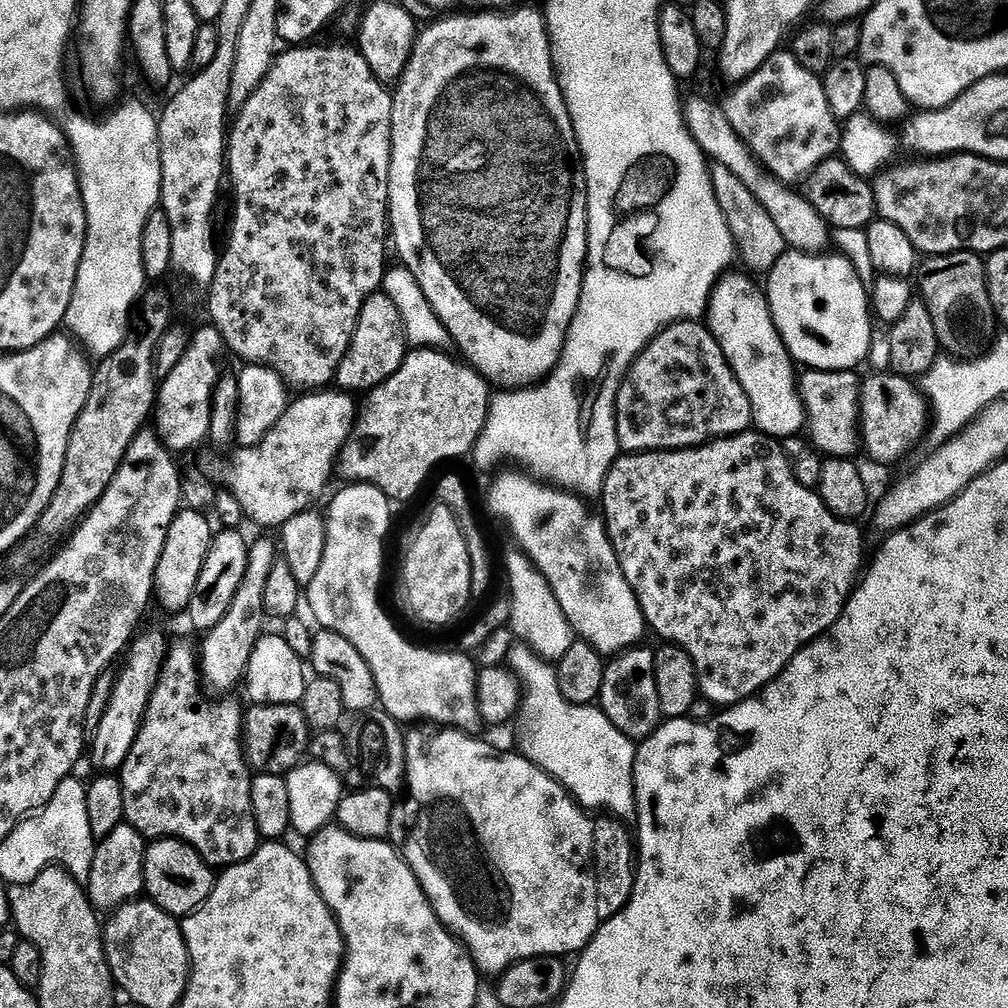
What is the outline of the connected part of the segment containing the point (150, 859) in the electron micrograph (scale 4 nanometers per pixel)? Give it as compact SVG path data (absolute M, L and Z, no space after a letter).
M156 838L144 849L144 892L162 910L177 918L188 916L210 898L217 873L183 840Z

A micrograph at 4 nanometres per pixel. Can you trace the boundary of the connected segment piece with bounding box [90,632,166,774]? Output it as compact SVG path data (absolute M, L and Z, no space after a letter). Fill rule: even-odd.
M160 632L137 635L127 649L128 661L115 677L113 692L110 694L109 705L106 706L101 724L90 736L90 756L92 752L92 764L97 768L97 773L116 774L123 768L138 738L138 730L142 726L150 702L150 694L154 690L157 678L160 677L165 651L166 639L164 640Z

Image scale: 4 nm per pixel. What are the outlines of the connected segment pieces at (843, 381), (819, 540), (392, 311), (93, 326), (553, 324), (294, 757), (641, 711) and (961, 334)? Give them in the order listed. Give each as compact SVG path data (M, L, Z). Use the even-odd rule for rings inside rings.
M804 370L798 376L800 401L804 404L806 436L812 448L825 457L855 457L861 447L860 386L861 377L855 371Z
M749 430L739 432L736 436L716 438L713 439L711 444L701 444L698 448L682 448L678 452L638 452L635 454L621 455L613 462L612 468L608 472L602 493L602 501L603 500L604 508L602 507L602 515L608 526L608 537L614 546L616 557L620 559L622 574L626 578L626 582L636 591L636 597L638 598L640 609L644 615L645 625L647 625L651 631L653 628L653 630L661 636L661 641L674 644L677 648L687 650L696 667L696 677L700 680L699 695L703 697L703 699L705 696L712 704L720 704L719 706L741 704L742 701L748 700L756 695L757 692L763 692L765 686L767 686L771 680L777 680L780 673L783 672L784 667L786 667L804 647L811 644L813 640L817 640L819 636L823 636L824 633L829 632L838 622L838 618L841 614L844 613L844 608L848 604L848 597L852 595L858 583L858 577L861 575L862 565L865 563L864 536L860 533L858 526L860 524L851 520L840 519L826 507L823 498L820 497L819 491L800 485L799 482L796 481L795 475L792 473L792 465L789 458L785 456L783 447L781 447L773 437L765 436L764 433L759 430Z
M383 290L375 292L366 298L362 306L354 338L336 371L335 387L349 394L367 394L387 382L400 369L409 351L407 332L398 307Z
M140 100L119 104L101 120L72 116L62 124L80 175L88 219L82 262L64 324L92 358L114 354L129 339L128 315L146 292L142 230L150 214L160 208L162 158L157 117Z
M513 7L511 10L468 10L463 14L448 14L443 18L436 18L427 25L428 28L416 37L412 56L408 67L398 81L392 98L392 161L390 162L390 182L388 183L388 219L390 221L390 240L396 243L396 252L400 255L399 263L408 268L414 274L422 294L429 300L430 306L437 312L438 318L448 328L451 343L461 348L463 359L472 365L492 386L500 390L515 390L518 388L530 388L539 384L544 377L550 375L556 364L560 361L560 355L564 349L564 343L568 337L568 331L572 325L574 314L578 310L578 302L584 285L584 269L588 259L588 184L584 181L584 166L580 158L580 147L576 141L576 131L570 118L570 110L564 101L564 95L560 89L560 81L556 75L556 66L552 62L552 44L548 41L548 21L545 13L536 8Z
M251 705L245 711L242 737L245 760L254 770L285 775L303 761L311 738L311 731L299 705Z
M633 646L607 661L598 707L626 736L635 742L644 742L657 735L662 723L658 686L654 682L656 653L650 647Z
M975 252L929 256L919 265L919 276L918 296L933 318L939 347L956 358L972 358L983 353L997 331L995 328L998 328L998 321L992 310L992 299L988 293L985 257Z

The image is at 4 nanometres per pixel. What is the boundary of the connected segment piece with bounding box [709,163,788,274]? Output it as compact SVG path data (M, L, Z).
M711 163L709 172L714 196L718 201L719 209L722 210L723 217L726 218L732 239L736 243L739 259L741 262L743 260L747 266L745 269L754 274L770 272L788 248L776 223L770 218L770 214L766 212L764 206L742 184L742 181L732 174L730 169L720 164Z

